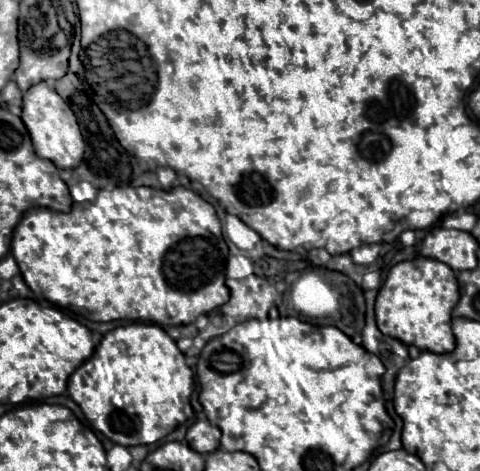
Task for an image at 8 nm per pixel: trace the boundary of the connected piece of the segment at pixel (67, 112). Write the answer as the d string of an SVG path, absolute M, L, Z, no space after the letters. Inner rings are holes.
M47 82L35 84L27 92L23 92L23 114L21 114L23 124L29 130L29 136L33 140L33 148L37 156L51 160L57 168L75 168L79 166L83 158L83 136L77 124L77 118L69 104L53 90L47 86Z

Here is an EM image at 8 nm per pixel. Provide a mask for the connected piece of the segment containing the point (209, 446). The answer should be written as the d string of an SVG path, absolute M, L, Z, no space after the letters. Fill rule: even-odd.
M199 420L187 430L187 442L193 450L197 450L201 454L209 454L209 452L217 450L221 444L221 430L213 424L209 424L207 420Z

